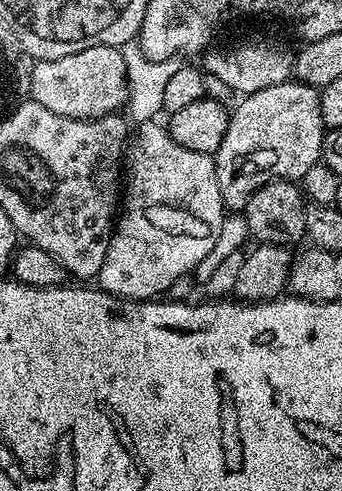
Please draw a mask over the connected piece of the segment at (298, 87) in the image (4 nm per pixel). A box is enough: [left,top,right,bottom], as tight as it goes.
[214,80,325,212]

